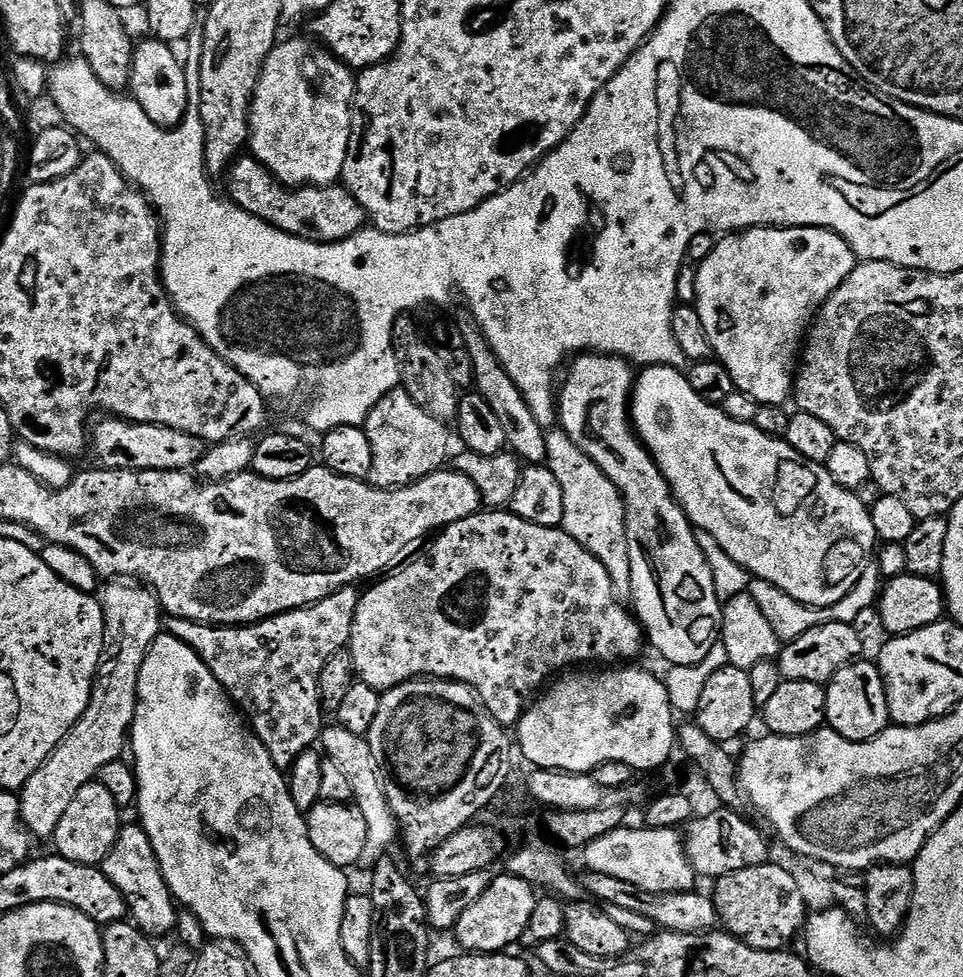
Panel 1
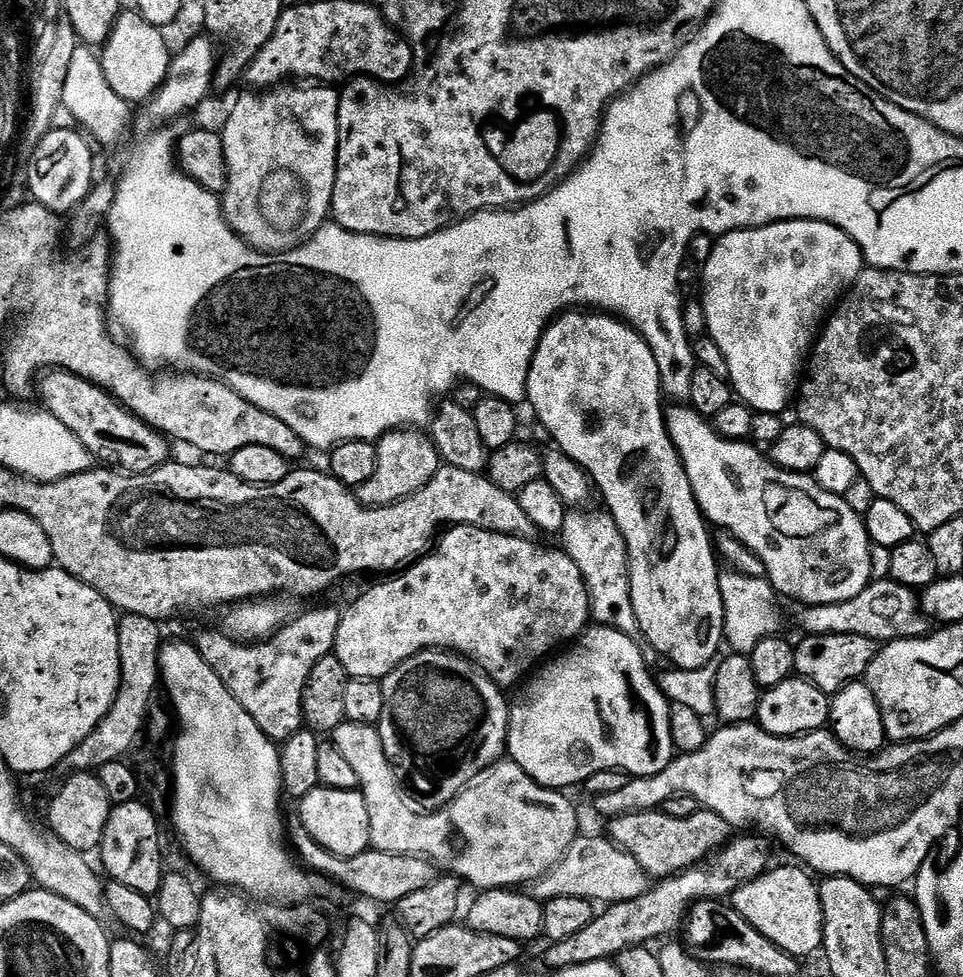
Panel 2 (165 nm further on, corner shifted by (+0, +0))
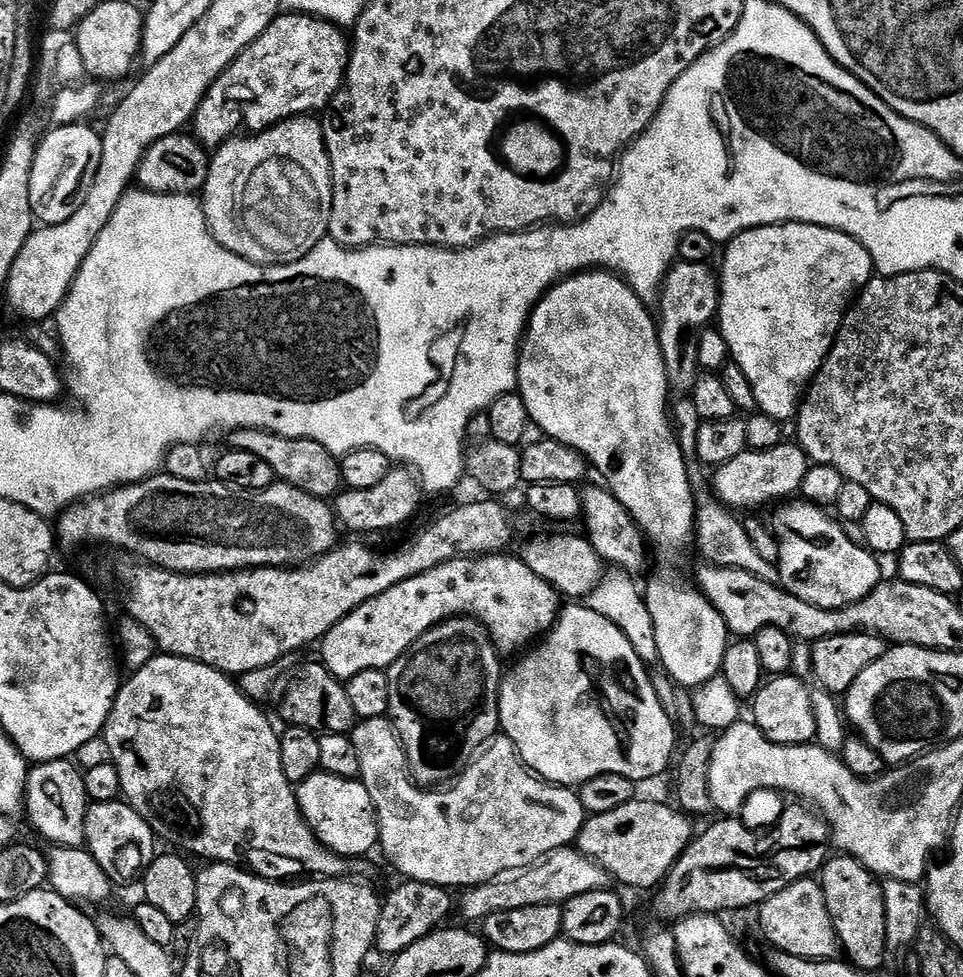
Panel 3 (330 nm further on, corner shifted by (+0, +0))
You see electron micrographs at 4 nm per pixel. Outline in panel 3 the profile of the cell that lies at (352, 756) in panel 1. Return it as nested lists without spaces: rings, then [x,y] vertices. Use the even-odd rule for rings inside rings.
[[[388,716],[360,720],[357,723],[356,729],[350,735],[354,742],[354,750],[358,750],[359,779],[366,786],[366,790],[374,802],[376,819],[380,822],[379,851],[382,850],[388,855],[389,862],[401,872],[401,877],[417,880],[418,882],[426,882],[427,884],[436,884],[440,888],[447,888],[449,890],[463,890],[472,887],[473,884],[484,884],[488,880],[503,877],[505,874],[515,874],[523,869],[530,868],[537,860],[549,856],[554,850],[569,847],[575,841],[576,837],[580,835],[586,819],[586,811],[580,801],[579,795],[571,787],[550,784],[548,781],[540,779],[539,776],[525,768],[523,760],[521,760],[519,754],[516,752],[514,742],[510,742],[508,736],[503,734],[497,735],[473,759],[472,763],[464,769],[459,779],[451,786],[445,787],[443,790],[425,790],[413,780],[412,773],[408,771],[408,759],[404,753],[404,744],[401,742],[400,736],[396,733],[396,728]]]

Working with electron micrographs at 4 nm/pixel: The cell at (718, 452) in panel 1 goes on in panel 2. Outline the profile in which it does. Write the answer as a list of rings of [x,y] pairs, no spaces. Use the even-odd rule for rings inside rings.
[[[672,406],[672,409],[667,409],[666,419],[668,422],[668,436],[674,442],[674,446],[676,447],[678,454],[680,455],[680,460],[684,463],[684,469],[686,470],[688,477],[690,478],[692,492],[694,493],[694,495],[696,495],[696,504],[699,506],[701,512],[703,512],[705,521],[707,521],[707,523],[712,526],[715,526],[715,524],[717,524],[717,526],[720,527],[720,530],[723,530],[729,536],[738,538],[747,546],[748,549],[750,549],[750,551],[752,551],[754,554],[758,554],[758,558],[762,558],[762,566],[766,566],[766,570],[768,571],[766,579],[769,581],[769,583],[772,584],[773,588],[777,593],[779,593],[780,596],[784,595],[789,596],[789,598],[792,600],[801,600],[801,605],[804,606],[811,606],[814,604],[837,604],[838,602],[846,602],[850,598],[854,598],[858,594],[862,594],[862,590],[864,588],[867,588],[868,585],[872,583],[874,579],[874,573],[872,573],[872,552],[874,553],[874,548],[868,539],[868,529],[864,526],[861,513],[856,513],[855,510],[847,504],[849,501],[845,499],[845,497],[835,496],[834,494],[830,494],[826,490],[822,490],[822,486],[816,480],[815,475],[809,474],[807,472],[791,472],[790,470],[786,470],[785,468],[779,468],[777,464],[772,463],[771,459],[769,459],[769,457],[765,455],[765,453],[763,456],[763,454],[760,453],[763,451],[761,451],[761,449],[757,447],[757,445],[751,442],[745,442],[742,440],[727,440],[725,436],[718,435],[715,427],[713,427],[713,425],[709,423],[709,421],[705,419],[705,417],[700,416],[697,414],[697,412],[692,411],[691,407]]]

